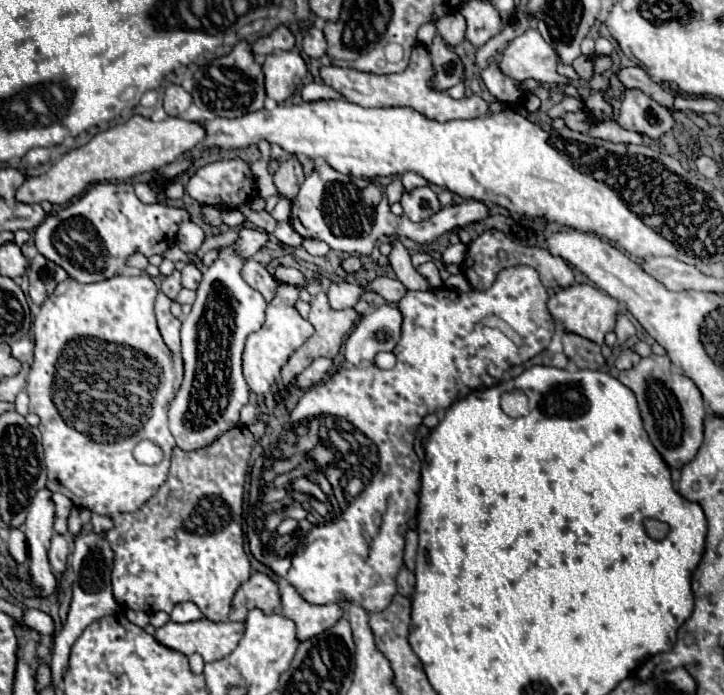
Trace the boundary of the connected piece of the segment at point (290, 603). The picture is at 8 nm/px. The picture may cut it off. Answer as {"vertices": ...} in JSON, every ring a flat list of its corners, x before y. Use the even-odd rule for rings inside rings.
{"vertices":[[284,586,280,598,282,598,280,614,296,624,296,636,300,642,318,636,326,628,332,628,344,614,338,604,326,606,308,604,298,596,298,592,292,586]]}

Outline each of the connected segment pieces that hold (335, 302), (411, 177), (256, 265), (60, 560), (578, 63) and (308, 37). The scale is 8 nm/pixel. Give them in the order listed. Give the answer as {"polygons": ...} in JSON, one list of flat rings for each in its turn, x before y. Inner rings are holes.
{"polygons":[[[331,282,327,297,333,310,342,310,342,308,352,308,358,302,360,294,362,294,362,288,358,288,356,284]],[[407,172,402,175,402,184,406,191,410,191,416,187,428,185,428,182,416,173]],[[246,260,244,268,242,268,242,276,244,280,258,290,266,300,270,300,270,296,274,296,274,276,268,272,268,268,256,260]],[[54,534,52,536,52,546,48,550,48,560,50,560,50,566,56,572,64,572,66,570,66,566,68,566,68,554,70,554,68,540,62,534]],[[578,56,578,60,574,60,574,70,578,72,578,76,582,80,588,80,592,76,592,62,590,62,590,56]],[[310,26,308,32,302,38,302,48,310,58,322,58,326,54,326,38,324,38,324,34,316,26]]]}

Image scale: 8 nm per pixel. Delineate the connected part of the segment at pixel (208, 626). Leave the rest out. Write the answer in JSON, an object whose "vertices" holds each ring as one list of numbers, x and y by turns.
{"vertices":[[202,618,202,620,190,622,190,624,168,622,162,628,156,628,154,638,162,646,166,646,170,650,176,650,176,652,180,652,184,656,192,656,196,652,196,654,200,654,204,658,204,662,216,662,216,660,226,658,238,646,238,640,242,638,242,632,244,632,242,622,210,622,210,620]]}

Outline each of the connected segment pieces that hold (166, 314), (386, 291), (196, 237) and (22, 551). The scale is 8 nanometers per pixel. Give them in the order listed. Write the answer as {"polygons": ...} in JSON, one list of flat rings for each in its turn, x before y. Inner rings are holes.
{"polygons":[[[158,292,158,298,156,298,156,320,158,320,158,328,166,346,174,354,180,354,180,324,182,322,170,312,170,298,164,292]],[[376,278,374,282,370,282,370,286,376,294,380,294,388,304,398,304,404,294,408,292,406,286,400,280,392,280,392,278]],[[182,222,178,224,178,238,176,238,176,244,182,252,186,254,196,254,200,250,200,246,204,244,206,236,204,236,204,230,194,224,194,222]],[[12,530,10,538,8,538,8,550,12,554,12,558,18,564,24,564,28,560,28,550,26,550,26,536,22,530]]]}

